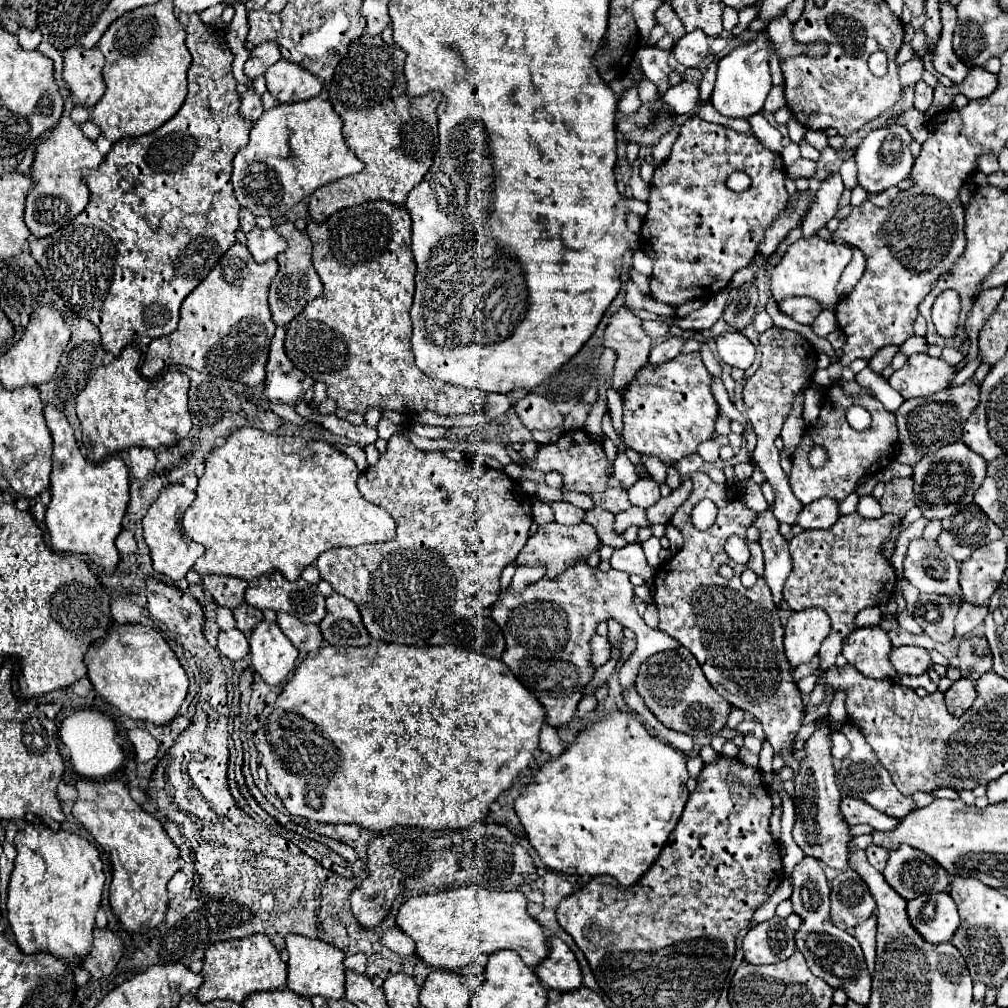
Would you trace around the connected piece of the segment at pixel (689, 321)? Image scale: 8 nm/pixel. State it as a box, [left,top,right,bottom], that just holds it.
[672,291,728,331]

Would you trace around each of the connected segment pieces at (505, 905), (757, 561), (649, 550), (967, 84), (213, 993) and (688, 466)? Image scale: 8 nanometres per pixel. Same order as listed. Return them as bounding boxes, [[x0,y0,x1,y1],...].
[[398,885,548,969],[746,543,764,573],[642,537,660,569],[956,67,998,99],[196,935,286,1003],[676,453,704,475]]

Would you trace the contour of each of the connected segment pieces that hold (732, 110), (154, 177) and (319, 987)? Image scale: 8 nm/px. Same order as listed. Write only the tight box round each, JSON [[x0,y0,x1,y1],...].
[[710,33,772,119],[30,13,252,355],[286,935,346,999]]

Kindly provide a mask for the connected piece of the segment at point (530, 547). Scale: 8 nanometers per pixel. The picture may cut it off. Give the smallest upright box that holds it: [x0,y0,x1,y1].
[516,521,602,579]

